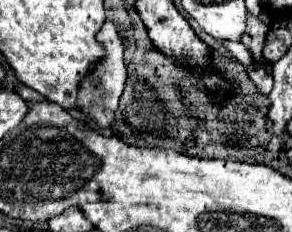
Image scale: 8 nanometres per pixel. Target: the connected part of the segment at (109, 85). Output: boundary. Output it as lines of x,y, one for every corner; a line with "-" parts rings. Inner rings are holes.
111,21
103,23
103,27
101,27
101,31
97,35
97,41
105,47
107,55
97,65
97,69
91,75
91,79
81,85
79,107
81,107
81,113
87,115
89,119
93,119
99,127
111,127
113,121
115,121
115,109
119,105
119,97
123,93
125,79
127,79
127,69
125,69
125,63
123,63
123,41
121,41
121,37
119,37
119,33
117,33
117,29
115,29
115,25
-
93,79
101,79
103,83
99,87
95,87

